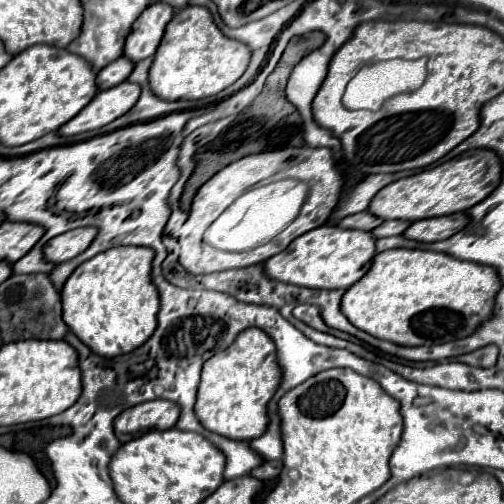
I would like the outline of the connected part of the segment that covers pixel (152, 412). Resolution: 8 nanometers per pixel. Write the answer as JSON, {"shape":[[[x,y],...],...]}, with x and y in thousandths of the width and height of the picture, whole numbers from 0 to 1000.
{"shape":[[[300,794],[240,817],[228,833],[228,861],[240,873],[244,865],[276,865],[296,853],[331,853],[351,841],[355,825],[359,817],[347,798]]]}

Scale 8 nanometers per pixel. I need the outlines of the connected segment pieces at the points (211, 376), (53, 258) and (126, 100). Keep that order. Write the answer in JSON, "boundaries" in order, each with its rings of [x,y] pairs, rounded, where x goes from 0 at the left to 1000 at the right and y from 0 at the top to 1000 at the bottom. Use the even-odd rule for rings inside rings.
{"boundaries":[[[[486,651],[470,675],[419,706],[399,734],[387,821],[399,841],[462,873],[514,869],[534,841],[530,802],[558,758],[558,730],[542,675],[518,651]]],[[[188,448],[149,452],[149,456],[137,456],[129,464],[117,464],[113,472],[101,472],[85,488],[89,516],[97,516],[105,524],[133,520],[133,516],[157,508],[165,496],[173,496],[173,488],[188,476],[188,468],[192,468],[192,452]]],[[[256,159],[232,167],[228,175],[192,183],[185,202],[177,202],[177,210],[169,210],[169,218],[161,218],[161,226],[153,226],[145,242],[133,242],[129,250],[121,250],[117,266],[145,270],[145,266],[161,266],[173,258],[192,258],[224,242],[228,234],[244,230],[248,222],[264,214],[264,206],[276,194],[276,183],[280,175]]]]}

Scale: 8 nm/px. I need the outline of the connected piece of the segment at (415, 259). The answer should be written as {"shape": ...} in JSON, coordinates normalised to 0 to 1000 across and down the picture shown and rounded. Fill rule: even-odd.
{"shape":[[[780,492],[740,512],[732,540],[685,579],[677,615],[704,651],[744,671],[792,687],[859,687],[915,675],[966,639],[990,571],[978,528],[919,520],[859,496]]]}

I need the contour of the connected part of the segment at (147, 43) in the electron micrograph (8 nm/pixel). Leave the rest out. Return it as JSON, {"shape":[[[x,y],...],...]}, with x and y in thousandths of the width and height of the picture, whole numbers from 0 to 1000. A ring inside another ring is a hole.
{"shape":[[[331,4],[296,8],[260,52],[260,63],[248,79],[248,111],[260,123],[276,123],[284,115],[304,111],[343,28],[347,20]]]}

